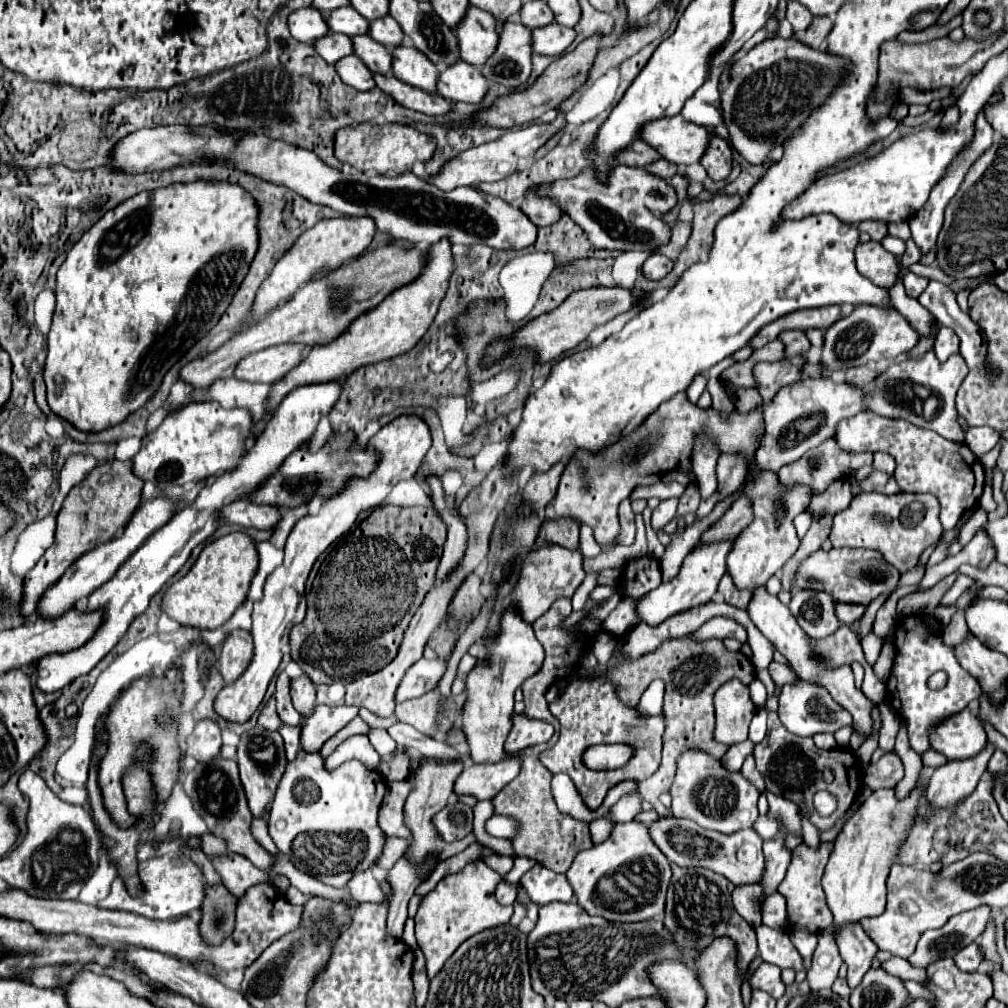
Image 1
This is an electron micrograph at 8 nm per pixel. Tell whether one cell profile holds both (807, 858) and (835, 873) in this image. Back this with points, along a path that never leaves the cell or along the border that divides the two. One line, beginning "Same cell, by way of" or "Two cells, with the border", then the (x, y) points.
Two cells, with the border (832, 928), (831, 911), (826, 903), (821, 880), (828, 864), (829, 856), (833, 851), (833, 842)

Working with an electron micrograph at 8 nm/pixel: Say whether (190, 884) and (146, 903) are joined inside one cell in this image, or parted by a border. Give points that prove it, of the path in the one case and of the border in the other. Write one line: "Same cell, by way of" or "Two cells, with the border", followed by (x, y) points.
Same cell, by way of (168, 890)

